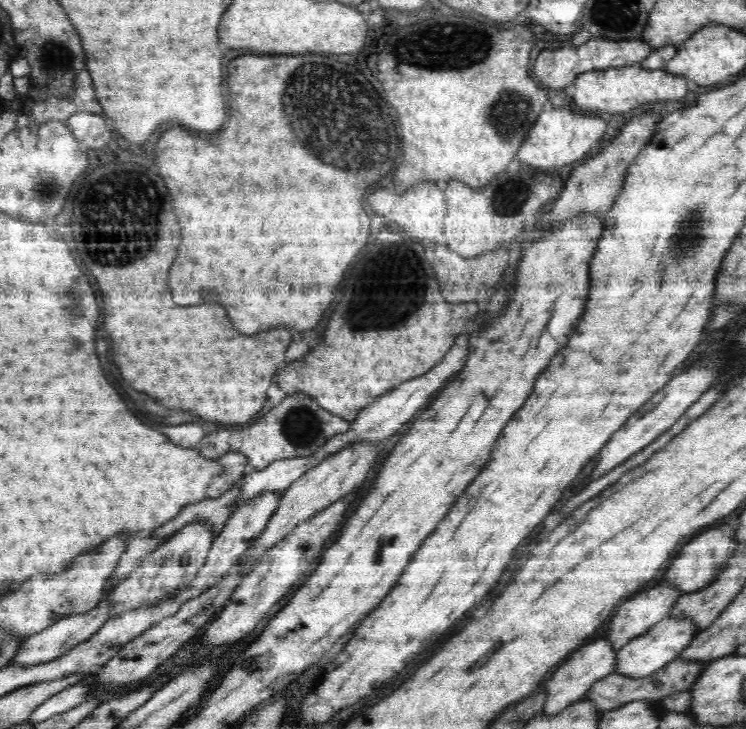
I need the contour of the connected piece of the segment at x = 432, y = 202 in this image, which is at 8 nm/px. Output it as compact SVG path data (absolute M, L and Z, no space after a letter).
M418 182L412 188L408 188L406 194L402 194L402 196L386 192L382 188L382 190L372 192L368 196L368 202L376 214L386 216L388 220L392 220L396 226L400 226L406 234L410 234L414 238L434 238L436 232L442 228L442 220L446 216L444 194L434 182Z

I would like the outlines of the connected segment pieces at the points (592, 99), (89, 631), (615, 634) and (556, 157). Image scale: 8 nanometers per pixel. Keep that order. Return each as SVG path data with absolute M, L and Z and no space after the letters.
M640 63L620 65L602 69L592 69L578 75L575 80L574 102L585 112L610 112L610 114L629 115L642 104L656 102L675 102L684 98L688 92L686 77L672 75L668 70L646 70Z
M102 599L94 608L82 613L74 613L73 615L62 617L49 627L42 629L40 632L26 638L22 646L18 648L18 654L10 660L10 665L32 666L42 664L49 660L54 660L59 656L64 656L70 652L74 646L88 640L95 632L100 630L106 620L110 617L110 601Z
M655 587L622 604L610 620L610 628L606 634L611 648L618 651L629 640L667 618L682 594L684 592L674 587Z
M566 108L542 110L538 120L529 128L524 142L520 145L516 158L521 163L530 164L534 168L558 168L585 158L596 146L600 146L606 132L606 122L596 116L576 114Z

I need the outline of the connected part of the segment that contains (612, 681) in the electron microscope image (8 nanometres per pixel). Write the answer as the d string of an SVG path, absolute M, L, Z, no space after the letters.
M689 660L672 661L665 667L659 668L650 676L642 678L629 678L629 676L612 673L605 676L602 680L596 681L584 694L583 699L589 700L597 710L608 711L616 707L622 707L624 704L634 703L635 701L663 699L675 692L688 691L709 664L708 661L698 663L689 662Z

